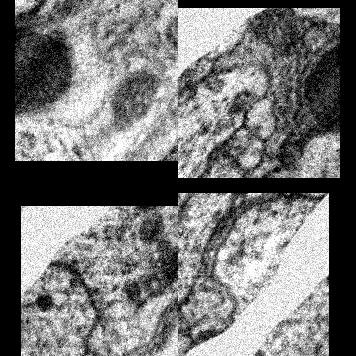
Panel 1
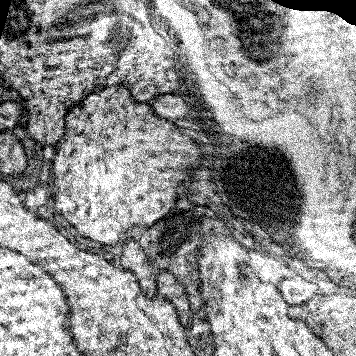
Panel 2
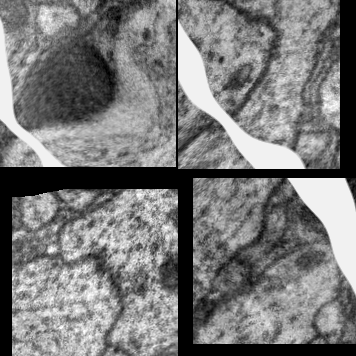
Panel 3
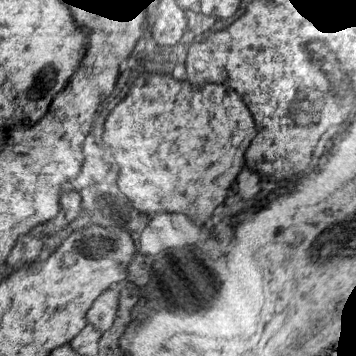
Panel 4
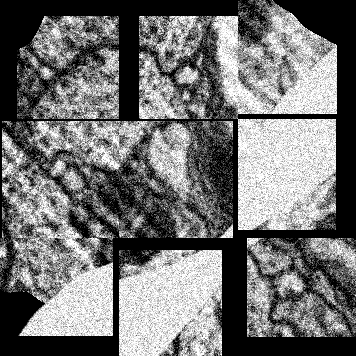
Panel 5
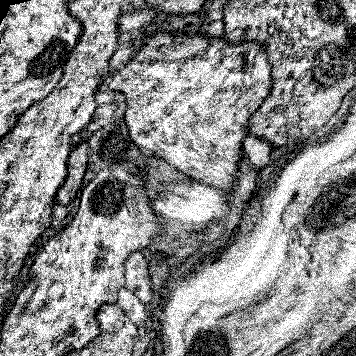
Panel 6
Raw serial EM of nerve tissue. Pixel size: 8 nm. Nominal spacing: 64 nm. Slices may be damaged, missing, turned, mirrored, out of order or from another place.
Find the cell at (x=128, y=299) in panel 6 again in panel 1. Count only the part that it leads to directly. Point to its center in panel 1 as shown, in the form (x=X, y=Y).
(x=246, y=147)

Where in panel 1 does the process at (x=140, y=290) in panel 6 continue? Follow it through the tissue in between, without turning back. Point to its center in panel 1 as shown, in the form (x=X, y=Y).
(x=260, y=120)

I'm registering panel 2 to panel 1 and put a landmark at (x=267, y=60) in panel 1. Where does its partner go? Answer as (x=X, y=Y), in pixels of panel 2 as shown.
(x=208, y=243)

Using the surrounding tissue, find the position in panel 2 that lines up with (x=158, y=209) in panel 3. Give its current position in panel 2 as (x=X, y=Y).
(x=43, y=51)

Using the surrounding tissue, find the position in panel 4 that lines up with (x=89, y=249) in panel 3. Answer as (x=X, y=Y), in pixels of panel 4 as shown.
(x=213, y=78)

